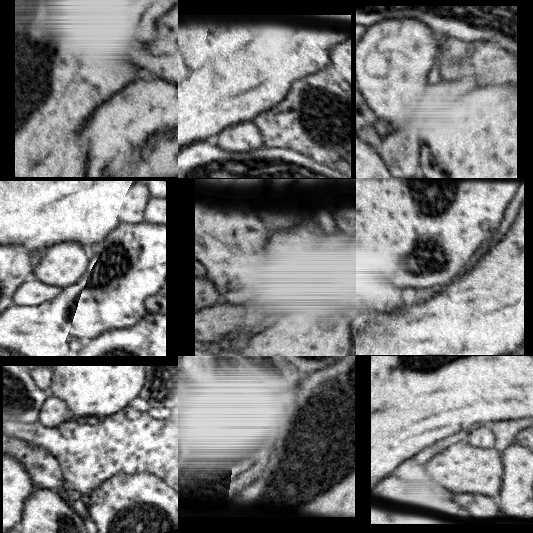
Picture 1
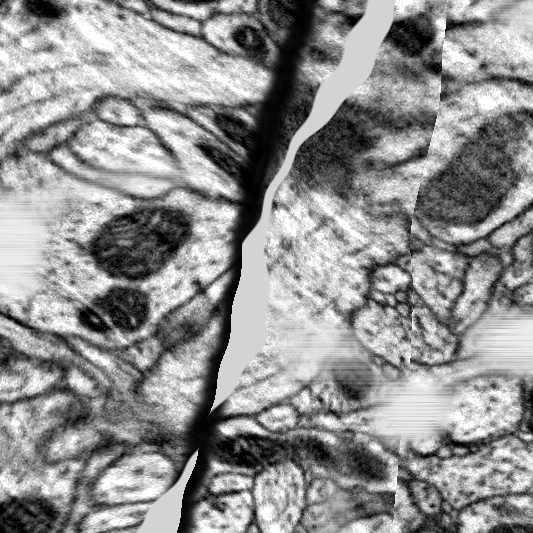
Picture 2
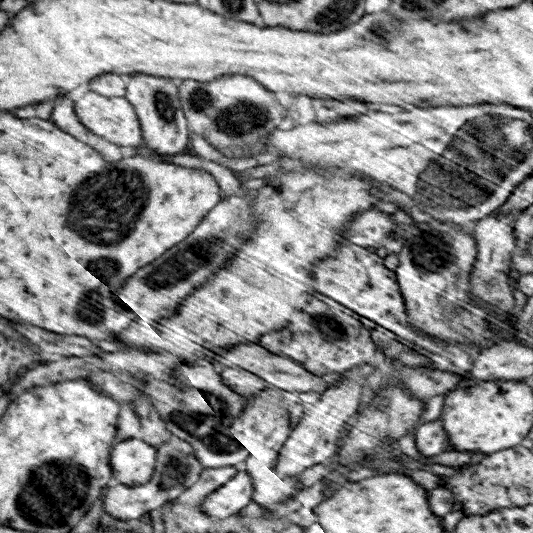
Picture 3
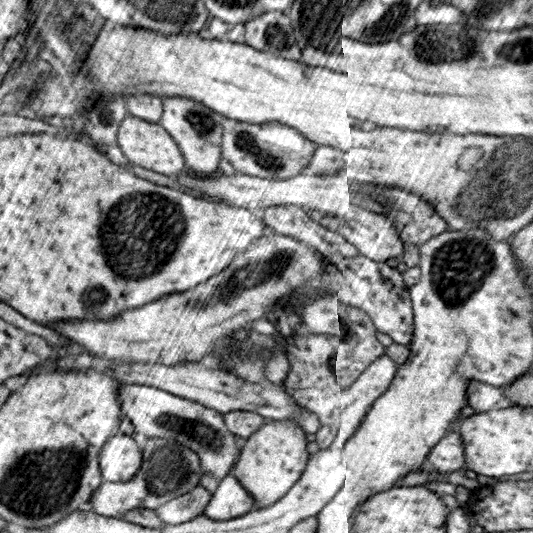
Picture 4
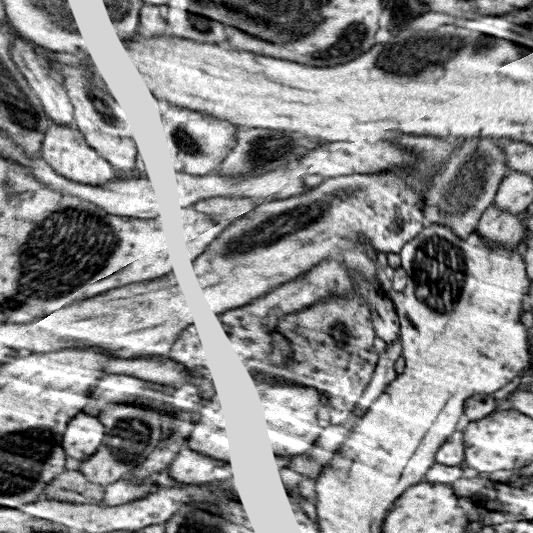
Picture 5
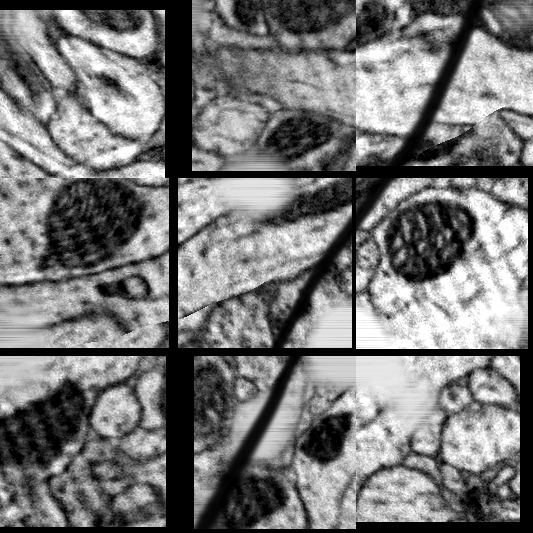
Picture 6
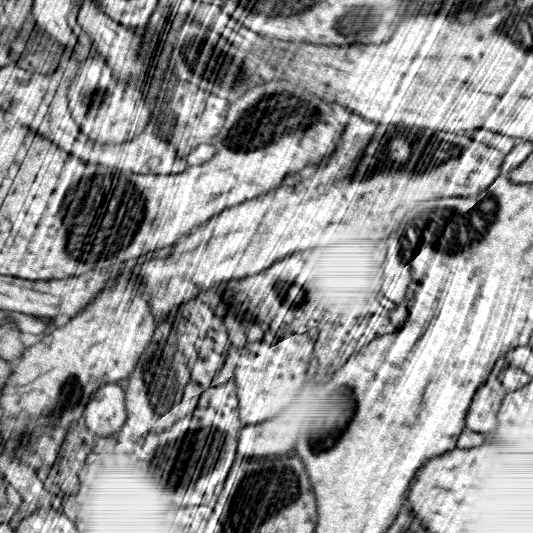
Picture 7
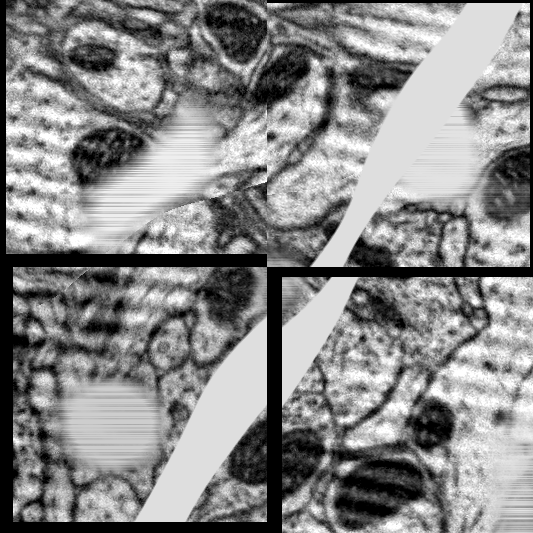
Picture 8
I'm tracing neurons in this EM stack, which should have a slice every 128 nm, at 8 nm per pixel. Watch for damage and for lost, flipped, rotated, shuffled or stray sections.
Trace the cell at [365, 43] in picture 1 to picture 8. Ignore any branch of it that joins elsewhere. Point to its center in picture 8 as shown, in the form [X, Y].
[358, 361]

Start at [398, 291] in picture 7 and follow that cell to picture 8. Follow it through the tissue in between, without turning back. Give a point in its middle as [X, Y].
[454, 239]

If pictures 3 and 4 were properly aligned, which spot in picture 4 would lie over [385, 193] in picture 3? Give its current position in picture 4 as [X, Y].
[412, 210]

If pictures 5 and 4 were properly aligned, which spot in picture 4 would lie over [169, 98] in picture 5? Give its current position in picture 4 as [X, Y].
[239, 110]

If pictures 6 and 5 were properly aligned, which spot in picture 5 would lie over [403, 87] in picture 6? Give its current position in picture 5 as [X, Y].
[386, 103]

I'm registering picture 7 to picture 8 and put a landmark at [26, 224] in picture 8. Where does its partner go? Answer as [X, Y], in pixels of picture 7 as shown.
[10, 255]

